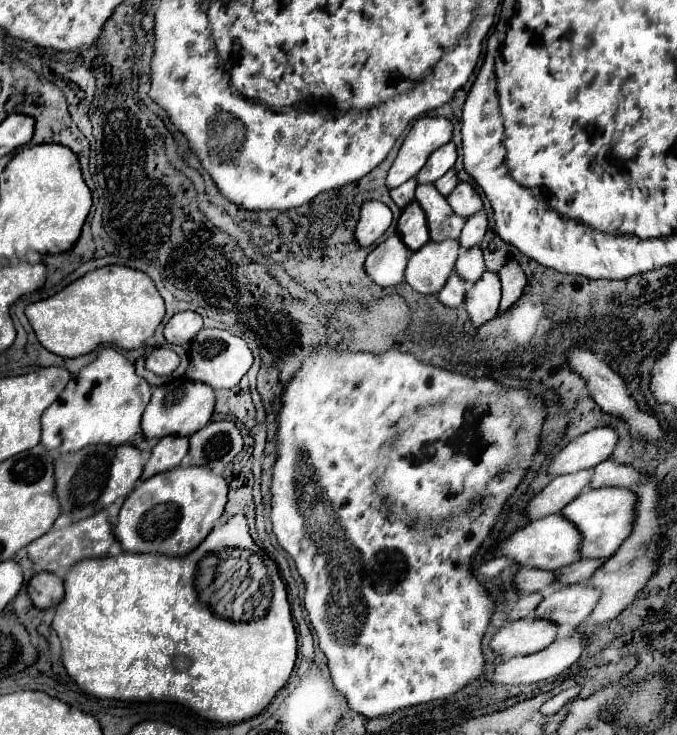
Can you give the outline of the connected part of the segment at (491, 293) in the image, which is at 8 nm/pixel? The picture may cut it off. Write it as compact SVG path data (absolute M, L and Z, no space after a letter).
M484 272L484 276L466 292L464 308L472 320L472 326L482 326L498 314L500 280L498 274Z

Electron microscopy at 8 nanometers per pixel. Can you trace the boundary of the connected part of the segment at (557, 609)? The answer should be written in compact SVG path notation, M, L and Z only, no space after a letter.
M586 584L560 586L550 592L536 608L534 618L544 618L554 622L556 626L578 628L594 610L600 592Z

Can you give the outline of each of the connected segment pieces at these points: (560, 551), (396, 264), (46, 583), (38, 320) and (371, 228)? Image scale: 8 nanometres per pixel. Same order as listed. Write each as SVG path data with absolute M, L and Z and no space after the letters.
M552 514L552 516L528 522L526 526L516 530L512 536L504 538L494 548L492 554L510 558L512 562L516 562L520 566L534 566L534 568L554 572L554 570L558 570L562 566L568 566L574 560L578 560L580 558L578 550L580 550L580 534L578 534L576 526L572 522L568 522L566 518L562 518L560 514Z
M394 234L386 238L382 244L378 244L366 258L364 268L366 276L374 280L380 288L396 286L404 280L404 270L408 264L410 252L404 246L404 242Z
M38 572L28 584L28 594L36 608L50 608L62 600L64 582L52 572Z
M104 266L104 268L88 272L86 276L78 278L76 282L68 284L58 294L30 304L26 308L26 318L36 332L36 338L40 340L40 344L46 350L50 350L58 356L64 356L64 358L76 358L76 356L92 352L100 344L112 344L112 346L118 346L124 350L140 348L162 322L164 300L158 294L152 278L146 276L144 272L128 268L128 266Z
M376 200L366 202L360 210L360 220L354 230L354 240L358 242L358 246L368 248L388 230L390 222L392 222L392 212L386 204Z

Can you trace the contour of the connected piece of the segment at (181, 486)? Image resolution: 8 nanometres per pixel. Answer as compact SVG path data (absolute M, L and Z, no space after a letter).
M202 466L174 468L136 484L118 514L116 538L126 552L162 552L184 556L192 552L214 528L226 506L228 484L222 476Z

